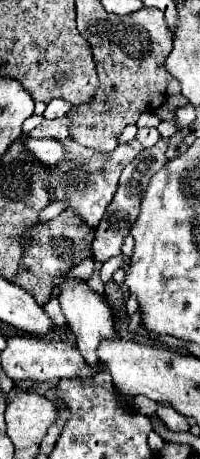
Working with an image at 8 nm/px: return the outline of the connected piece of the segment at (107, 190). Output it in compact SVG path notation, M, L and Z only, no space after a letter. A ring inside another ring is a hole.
M61 117L61 119L53 119L47 121L43 119L43 123L39 127L35 127L29 137L35 139L57 139L63 147L65 147L65 159L59 161L57 165L49 167L49 175L47 175L47 195L49 201L65 201L69 211L73 211L77 217L81 217L91 229L97 229L107 205L111 203L115 191L117 191L117 181L119 175L123 171L123 167L133 161L133 157L143 149L139 141L131 141L127 145L117 145L117 149L113 153L97 153L89 147L81 147L77 143L73 143L69 139L69 117Z

